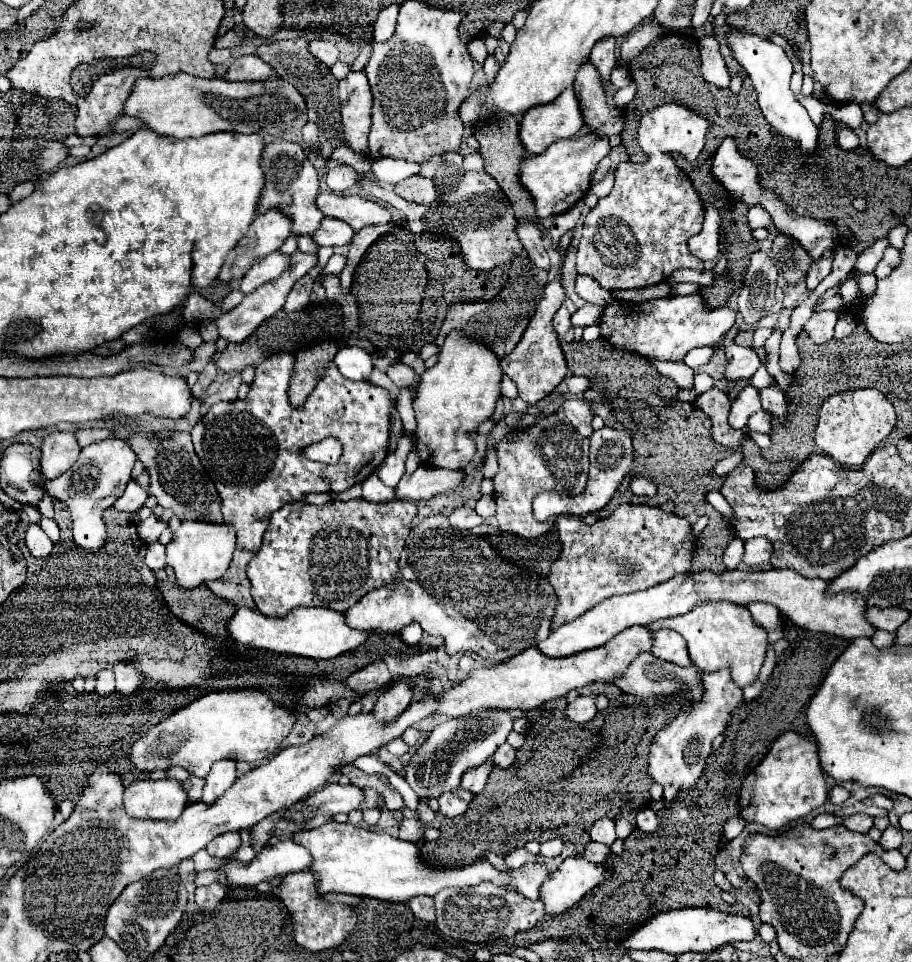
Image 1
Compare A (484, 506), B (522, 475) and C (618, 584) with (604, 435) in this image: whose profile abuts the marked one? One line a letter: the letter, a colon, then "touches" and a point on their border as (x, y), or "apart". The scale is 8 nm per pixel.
A: apart
B: touches (563, 493)
C: touches (568, 515)

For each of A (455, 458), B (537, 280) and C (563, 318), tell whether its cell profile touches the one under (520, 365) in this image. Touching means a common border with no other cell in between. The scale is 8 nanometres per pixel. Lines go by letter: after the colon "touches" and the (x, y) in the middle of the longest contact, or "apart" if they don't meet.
A: touches (501, 367)
B: touches (527, 323)
C: touches (552, 322)

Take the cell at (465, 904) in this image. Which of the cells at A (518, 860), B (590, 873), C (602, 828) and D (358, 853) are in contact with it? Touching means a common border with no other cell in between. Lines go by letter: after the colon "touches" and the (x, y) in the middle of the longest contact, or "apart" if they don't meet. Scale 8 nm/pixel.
A: apart
B: touches (544, 905)
C: apart
D: touches (490, 884)

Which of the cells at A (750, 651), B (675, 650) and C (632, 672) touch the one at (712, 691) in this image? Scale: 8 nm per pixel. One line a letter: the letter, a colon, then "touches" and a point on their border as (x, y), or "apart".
A: touches (730, 675)
B: apart
C: touches (702, 689)

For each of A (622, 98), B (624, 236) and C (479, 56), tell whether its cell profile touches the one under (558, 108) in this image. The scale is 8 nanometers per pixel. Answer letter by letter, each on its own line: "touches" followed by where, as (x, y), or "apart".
A: apart
B: apart
C: apart

